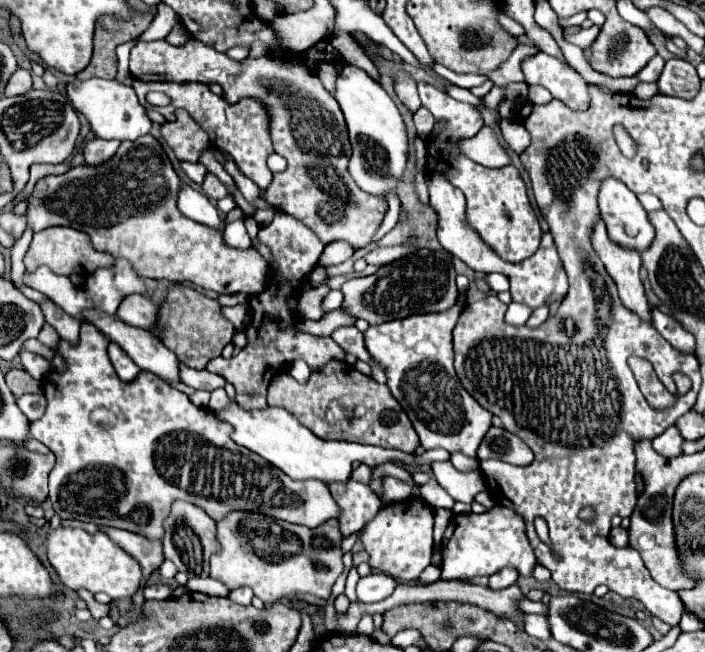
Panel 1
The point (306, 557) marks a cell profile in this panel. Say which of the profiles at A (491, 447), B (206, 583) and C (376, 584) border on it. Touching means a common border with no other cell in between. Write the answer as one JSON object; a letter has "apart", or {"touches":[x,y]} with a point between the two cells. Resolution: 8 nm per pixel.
{"A":"apart","B":{"touches":[220,581]},"C":"apart"}

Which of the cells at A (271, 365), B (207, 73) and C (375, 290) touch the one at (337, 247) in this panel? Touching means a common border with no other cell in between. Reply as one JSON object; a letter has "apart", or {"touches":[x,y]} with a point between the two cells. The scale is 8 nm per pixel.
{"A":{"touches":[321,255]},"B":{"touches":[340,240]},"C":"apart"}

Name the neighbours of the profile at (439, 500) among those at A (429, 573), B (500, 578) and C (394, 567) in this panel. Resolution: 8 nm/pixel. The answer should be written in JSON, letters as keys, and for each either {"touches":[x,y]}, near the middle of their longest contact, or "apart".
{"A":"apart","B":"apart","C":{"touches":[427,503]}}

